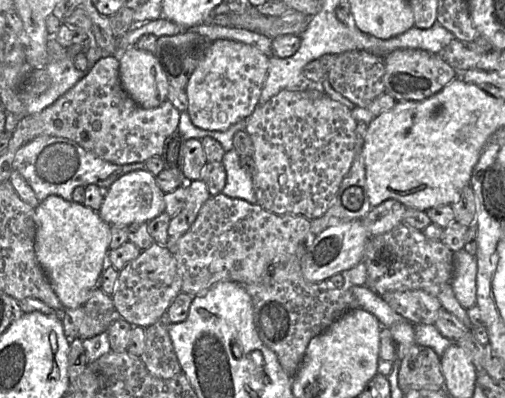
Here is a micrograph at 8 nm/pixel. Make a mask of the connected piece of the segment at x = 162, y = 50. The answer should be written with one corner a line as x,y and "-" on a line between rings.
192,31
157,37
153,54
171,86
185,89
212,41
214,40

